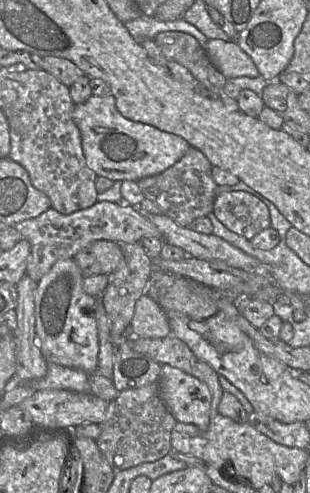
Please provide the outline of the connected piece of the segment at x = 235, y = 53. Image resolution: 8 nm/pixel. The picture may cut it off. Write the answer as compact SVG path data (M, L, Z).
M208 39L203 47L213 65L228 80L237 77L256 78L260 76L252 59L235 41Z

